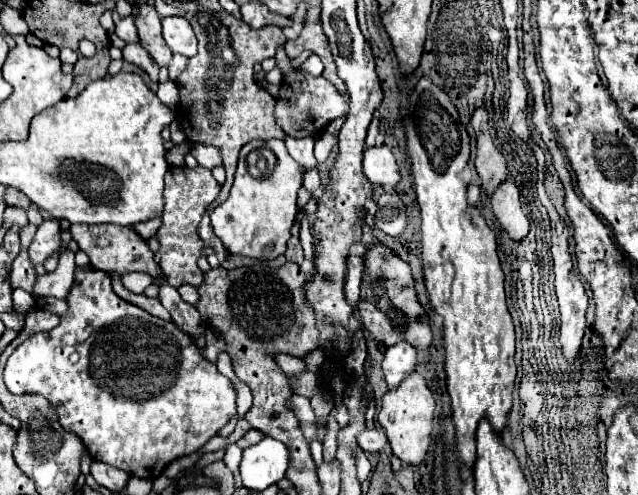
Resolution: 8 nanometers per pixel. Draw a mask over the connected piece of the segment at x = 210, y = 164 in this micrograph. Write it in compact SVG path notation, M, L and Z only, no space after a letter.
M193 145L191 147L191 153L193 157L203 163L207 169L213 169L217 165L223 165L223 157L221 157L221 151L213 145Z

